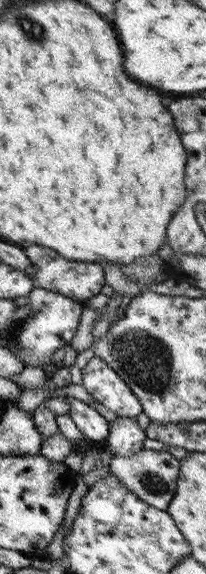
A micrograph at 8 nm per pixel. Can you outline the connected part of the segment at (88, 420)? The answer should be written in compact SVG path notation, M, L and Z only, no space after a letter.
M70 397L67 413L84 438L94 443L106 442L110 424L95 409Z

